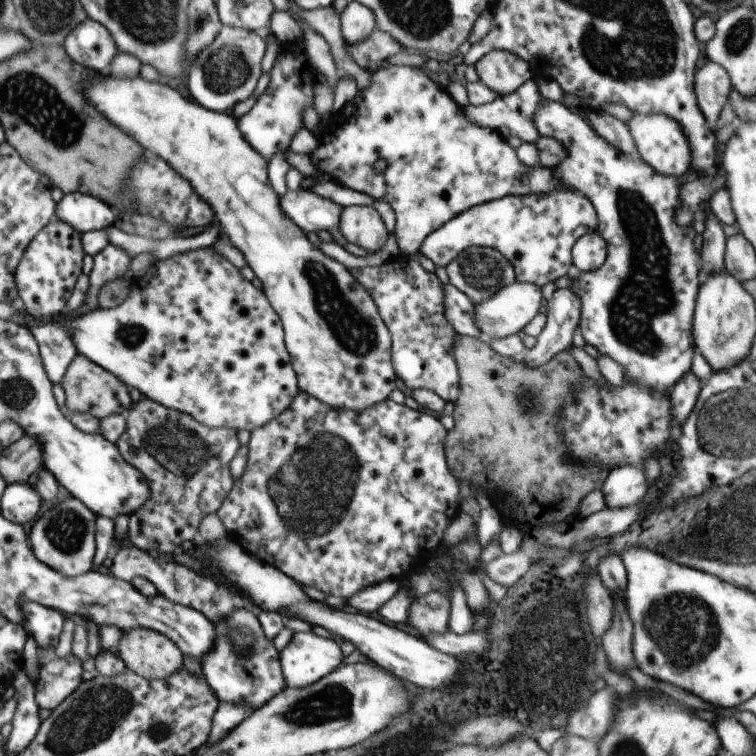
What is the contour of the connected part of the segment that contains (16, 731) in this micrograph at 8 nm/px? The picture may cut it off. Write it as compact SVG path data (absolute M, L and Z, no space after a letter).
M24 666L16 672L13 692L16 692L18 702L11 721L12 731L7 742L2 744L6 744L8 752L17 755L28 748L30 742L38 734L38 729L43 721L38 716L40 710L35 699L35 684L32 684Z

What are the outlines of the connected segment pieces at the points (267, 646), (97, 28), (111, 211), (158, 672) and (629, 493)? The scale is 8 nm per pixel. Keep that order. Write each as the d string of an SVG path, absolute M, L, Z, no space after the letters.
M240 608L213 625L216 638L211 644L211 651L204 652L201 667L208 686L212 692L216 692L219 702L246 702L256 710L287 687L282 674L280 652L276 650L273 640L264 634L257 613Z
M90 17L72 30L62 46L76 63L102 75L108 74L110 63L119 52L108 29Z
M78 191L64 194L56 211L56 218L74 226L82 235L110 227L117 215L118 212L103 200Z
M149 628L123 632L116 654L128 669L150 679L164 679L184 666L182 651L168 636Z
M628 465L609 471L601 491L606 508L632 508L647 498L648 487L646 471Z

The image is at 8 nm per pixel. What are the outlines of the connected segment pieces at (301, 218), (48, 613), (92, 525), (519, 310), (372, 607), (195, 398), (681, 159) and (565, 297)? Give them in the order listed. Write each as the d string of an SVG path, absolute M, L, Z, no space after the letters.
M288 190L280 198L280 206L286 216L294 221L304 233L330 232L335 243L345 246L347 240L340 232L339 222L343 207L328 198L314 194L312 190Z
M37 602L20 607L21 622L27 625L28 634L36 640L39 648L56 648L64 618L56 609L46 608Z
M69 496L60 503L50 504L40 520L31 525L31 541L35 555L50 568L64 576L76 577L90 571L96 550L97 516L76 497Z
M516 280L500 288L494 296L488 296L488 300L480 300L480 304L474 304L474 322L486 340L508 338L508 336L522 332L528 326L528 322L540 312L542 298L539 286Z
M392 579L368 586L358 594L354 594L352 598L347 598L348 605L356 608L358 612L368 612L368 614L378 612L400 590L401 583L401 580Z
M198 248L190 252L176 254L172 258L156 261L148 270L144 277L144 288L136 283L131 284L129 296L122 304L111 309L102 309L100 306L92 312L86 312L76 318L64 316L64 311L52 318L52 322L60 324L70 336L79 354L83 354L114 376L118 377L129 388L136 388L141 392L143 398L154 400L166 408L172 408L178 412L186 413L195 418L200 424L210 428L230 428L232 430L256 430L264 426L270 420L274 420L285 408L290 406L292 399L301 391L297 383L297 376L292 366L291 356L285 345L285 332L280 316L274 312L274 308L262 290L254 287L250 281L240 274L240 269L236 268L226 258L216 254L214 248Z
M632 114L628 122L628 128L638 149L638 156L646 161L655 172L664 176L680 176L688 173L692 162L692 152L688 138L684 136L680 124L672 120L672 116L666 114Z
M570 287L556 289L546 306L546 326L537 336L537 343L517 357L528 368L544 366L556 354L573 346L574 330L579 328L580 298Z

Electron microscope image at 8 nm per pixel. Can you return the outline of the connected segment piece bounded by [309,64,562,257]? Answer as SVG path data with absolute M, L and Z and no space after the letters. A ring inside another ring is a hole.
M386 65L380 70L371 73L370 86L366 90L357 90L356 95L352 100L344 104L344 107L338 112L333 112L330 116L330 121L318 135L318 144L316 150L310 154L309 158L312 164L323 174L328 174L330 179L337 182L343 187L367 194L370 198L376 201L384 201L390 204L395 212L395 234L398 240L395 249L398 250L401 256L410 257L419 252L420 246L429 234L432 234L436 229L442 228L449 220L458 216L461 212L472 208L473 206L490 202L494 199L500 199L508 195L526 196L526 194L550 194L556 188L561 188L560 180L556 180L554 172L551 168L544 168L539 164L528 168L524 166L517 157L517 149L512 148L502 134L491 128L476 126L472 122L468 122L468 118L464 116L462 107L455 103L452 95L446 88L436 83L424 69L410 67L405 65ZM376 160L384 160L386 162L386 170L384 172L374 172L374 164Z

